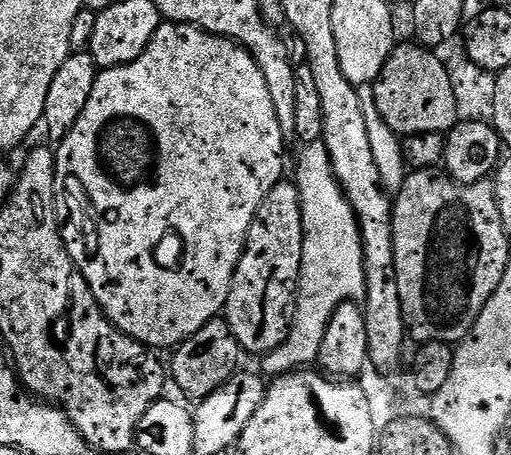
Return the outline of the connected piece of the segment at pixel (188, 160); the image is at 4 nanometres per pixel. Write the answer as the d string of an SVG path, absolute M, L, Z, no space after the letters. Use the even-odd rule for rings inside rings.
M165 21L158 27L152 39L149 40L149 46L140 55L124 65L117 66L121 67L109 67L106 71L104 68L98 74L95 85L91 89L91 97L87 97L87 105L83 105L83 113L75 121L73 128L66 133L64 139L60 140L58 147L61 148L56 148L55 151L56 178L61 181L76 181L89 189L89 199L85 199L85 207L93 207L93 211L97 211L97 227L101 227L101 239L68 239L65 242L65 248L67 253L73 256L77 251L77 243L93 243L96 255L84 264L83 274L89 281L89 288L95 301L105 312L106 319L117 330L130 335L146 348L169 347L168 349L173 349L195 333L199 333L203 325L207 325L224 312L225 303L229 299L229 290L233 284L233 275L237 271L241 254L245 252L249 227L253 224L259 205L265 200L267 193L271 193L275 184L282 182L284 175L281 174L285 171L287 137L281 131L279 117L271 101L271 93L267 89L265 72L259 69L253 56L244 47L234 43L232 39L210 35L209 32L202 31L200 27L188 23ZM180 75L186 80L181 79L177 84L173 84L173 79L179 78ZM168 103L182 103L185 107L194 107L197 110L193 119L186 121L185 128L178 135L161 135L157 128L149 128L141 124L141 107L165 107ZM224 119L231 130L237 131L237 135L229 131L225 139L217 139L217 123L223 122Z

